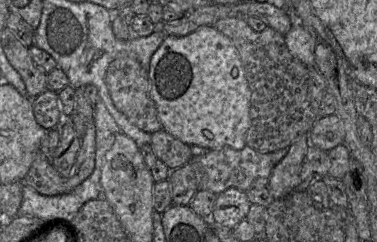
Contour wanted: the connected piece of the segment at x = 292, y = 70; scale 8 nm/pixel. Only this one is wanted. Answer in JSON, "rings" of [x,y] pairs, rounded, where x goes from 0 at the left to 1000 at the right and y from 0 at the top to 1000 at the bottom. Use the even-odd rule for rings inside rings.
{"rings":[[[653,74],[584,79],[568,112],[615,165],[653,298],[666,376],[663,525],[653,554],[653,599],[692,632],[724,632],[767,612],[790,566],[820,550],[844,492],[814,380],[822,281],[769,219],[751,140],[719,112],[676,128]]]}

